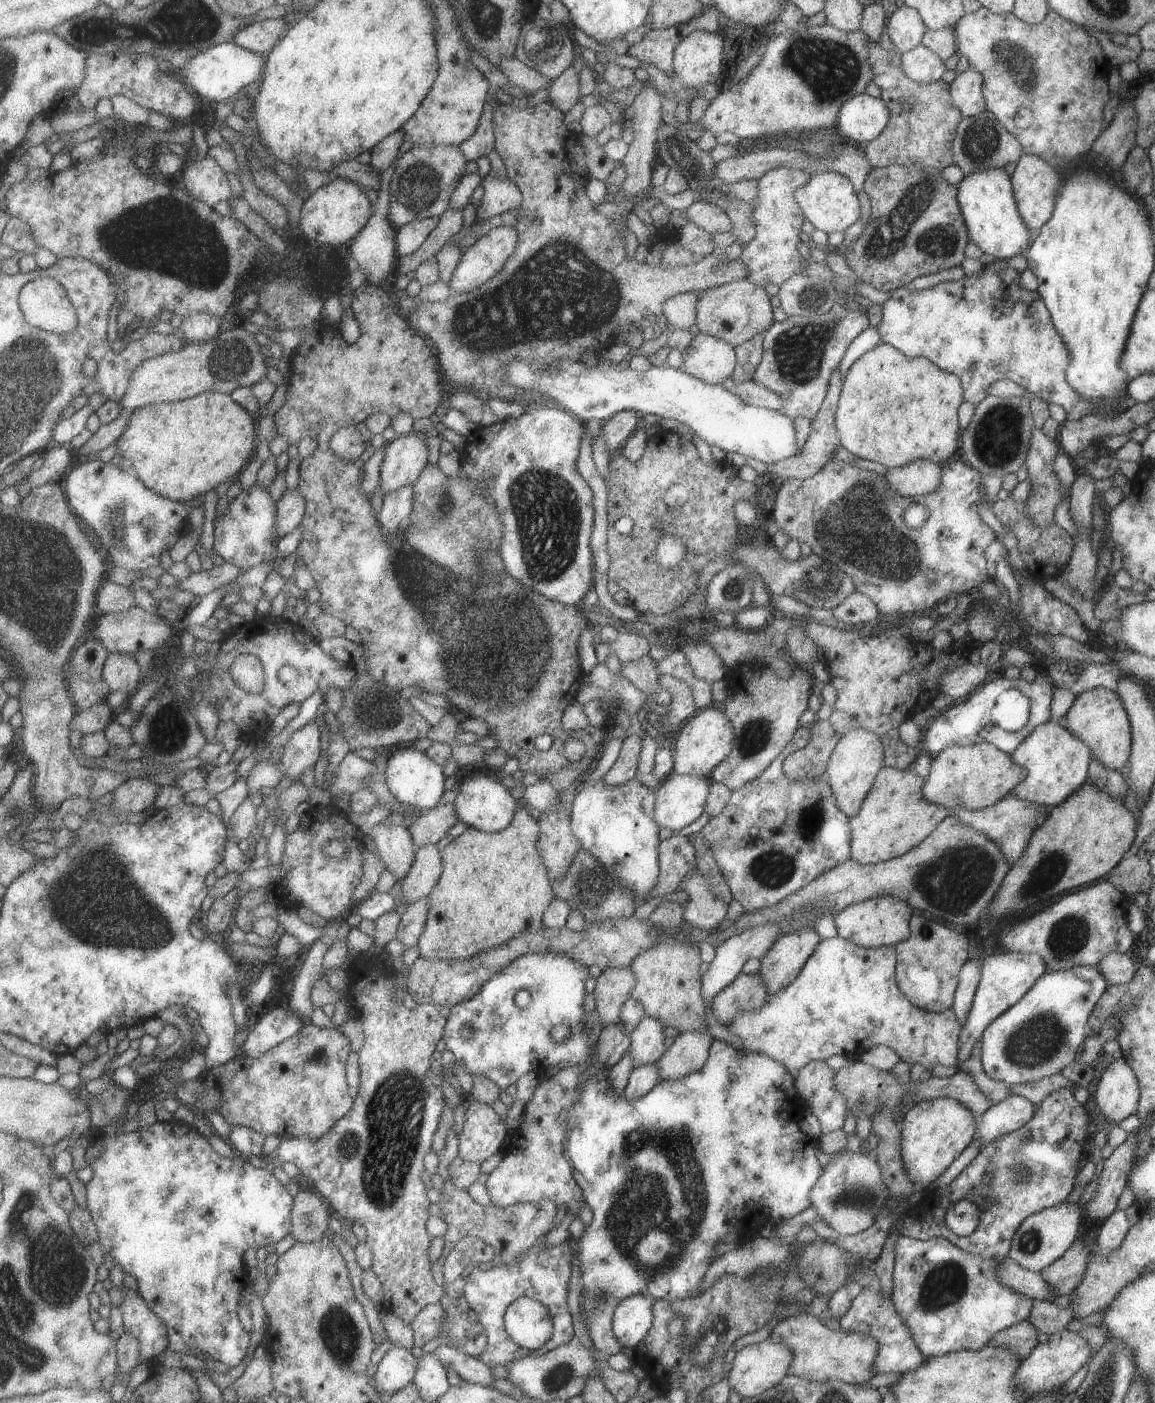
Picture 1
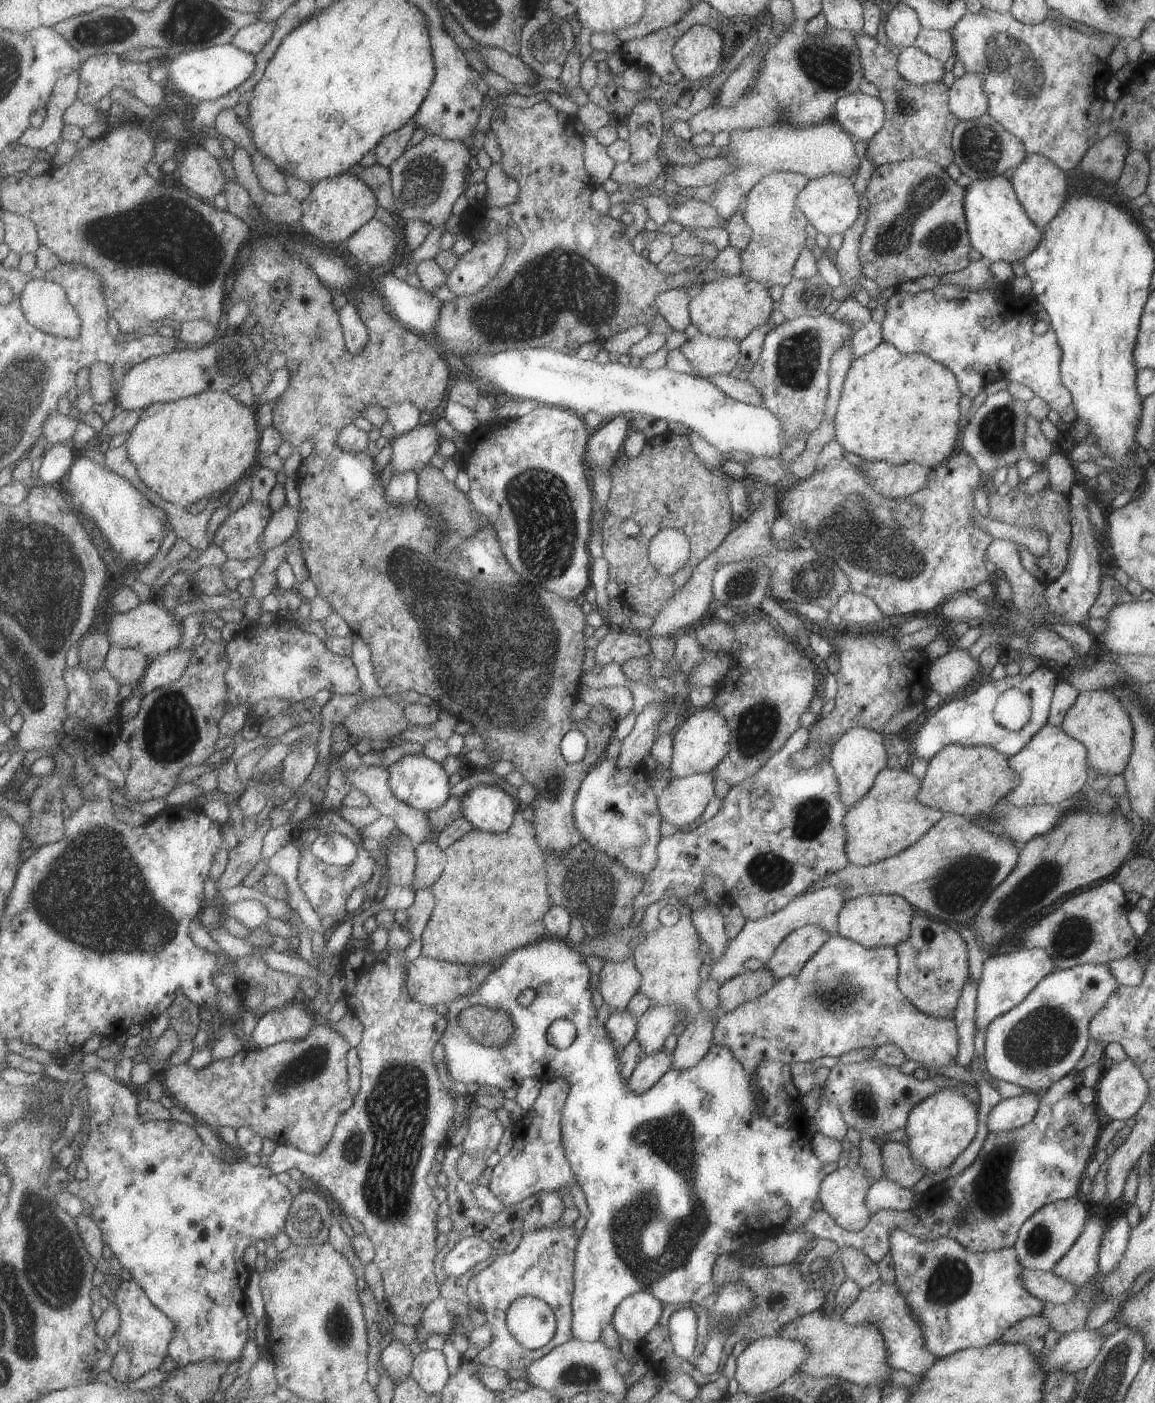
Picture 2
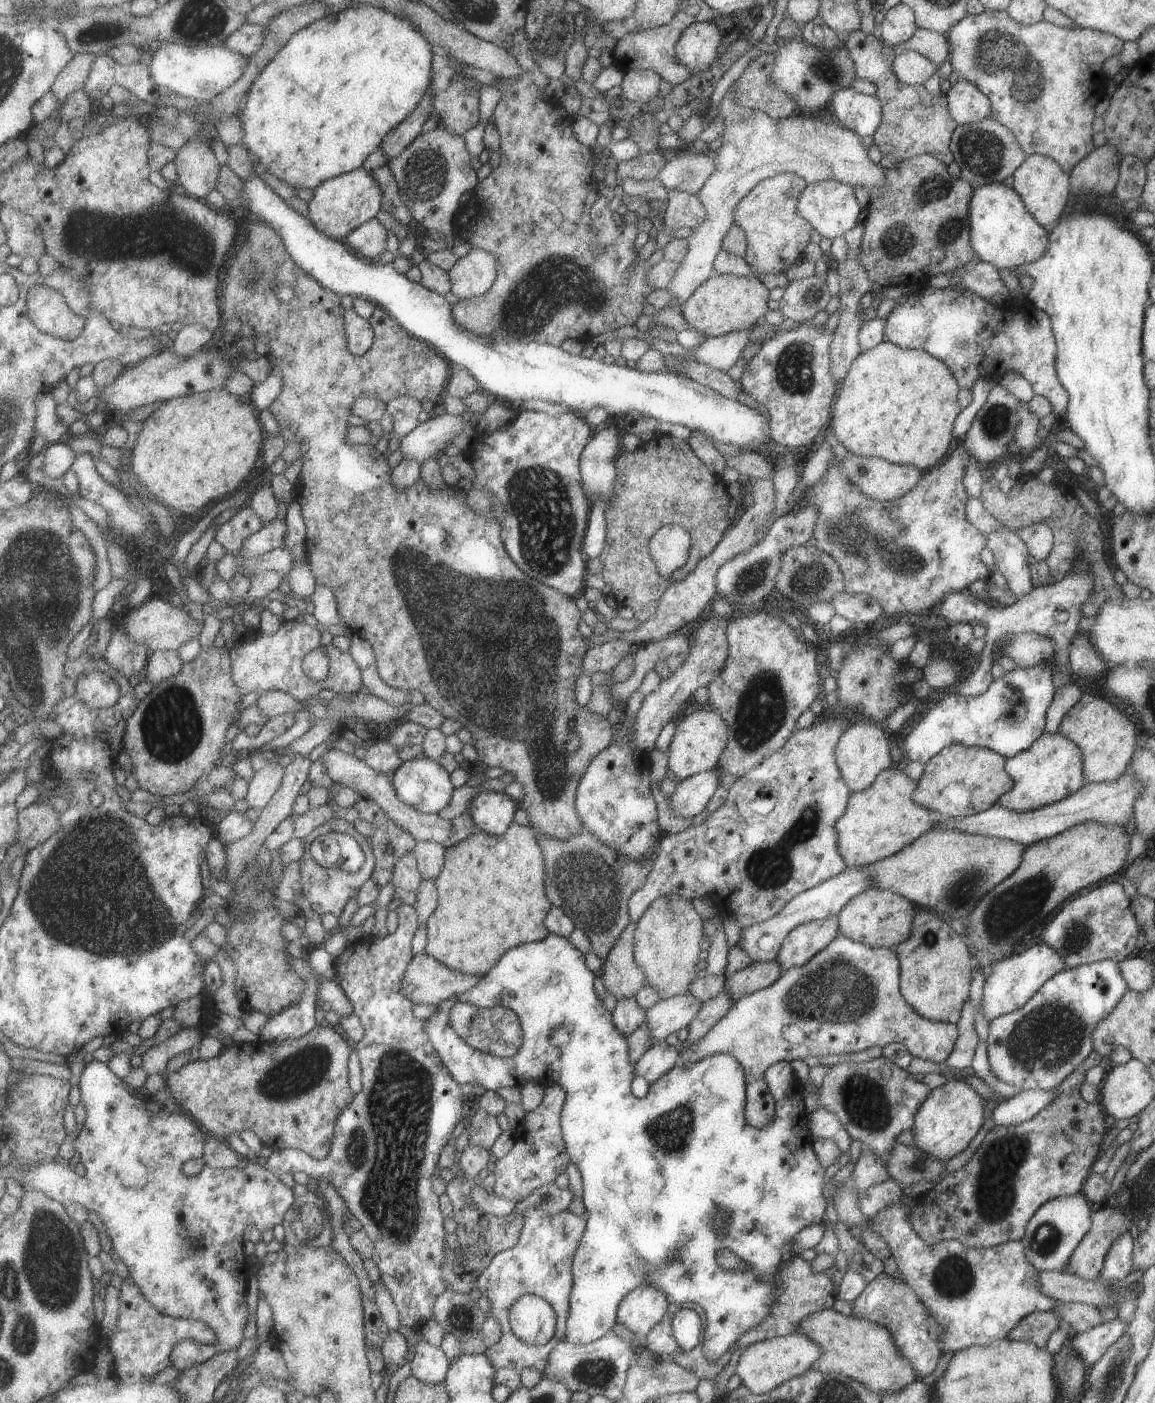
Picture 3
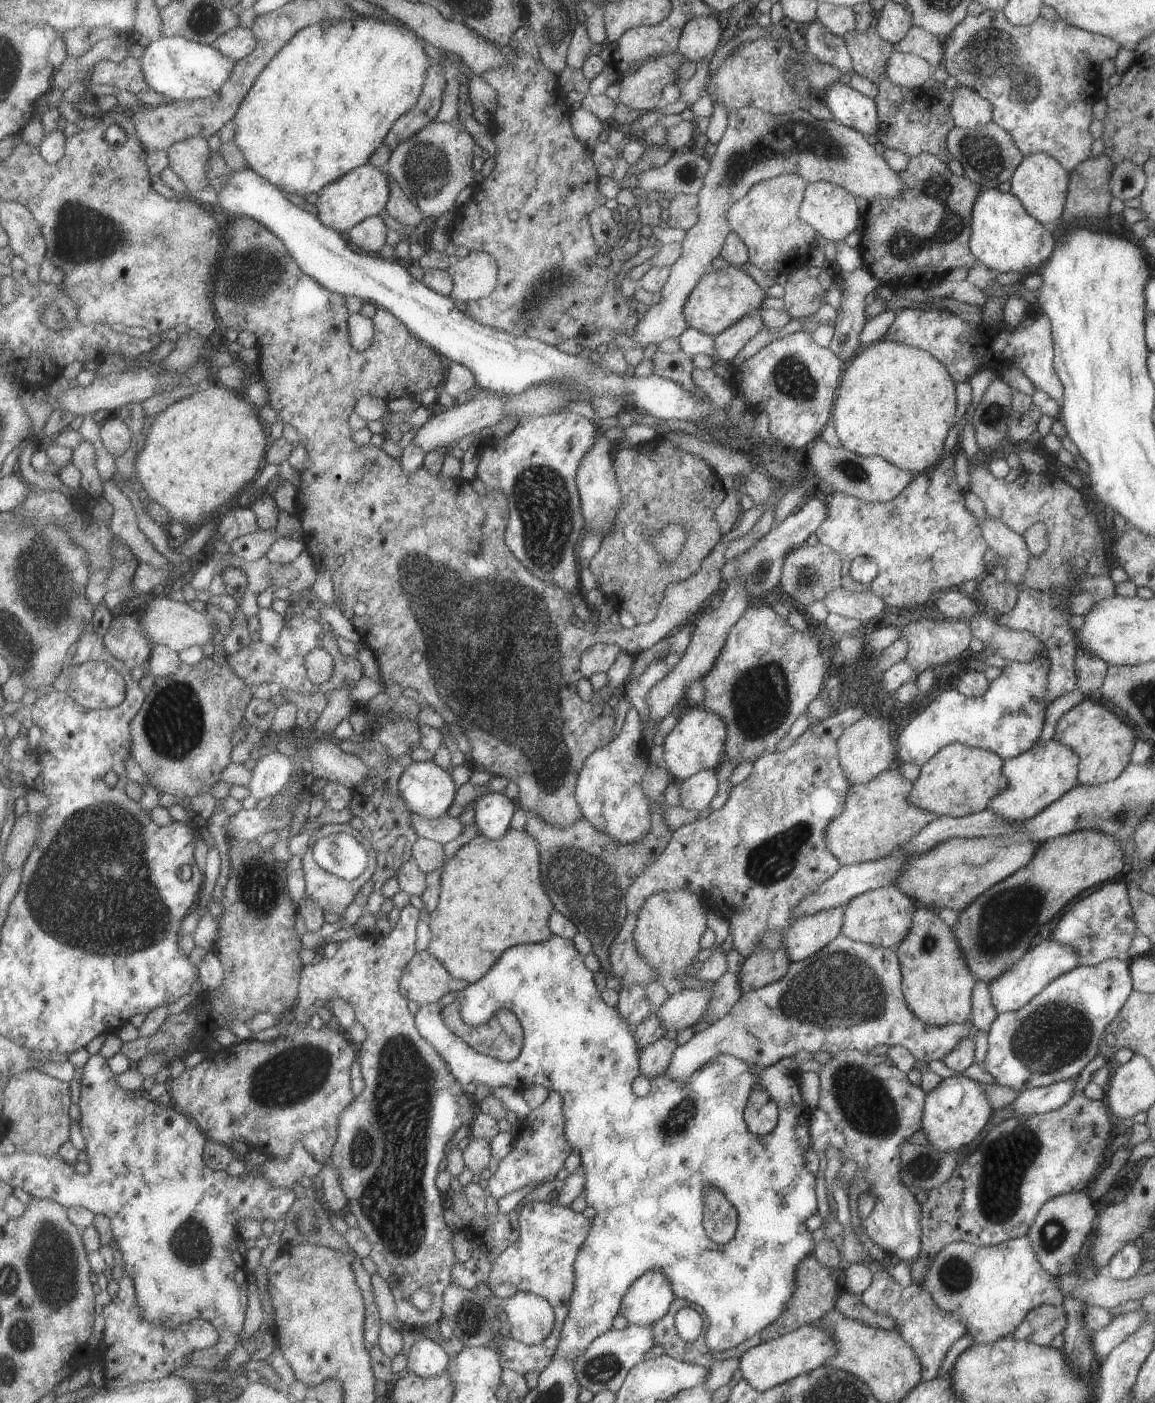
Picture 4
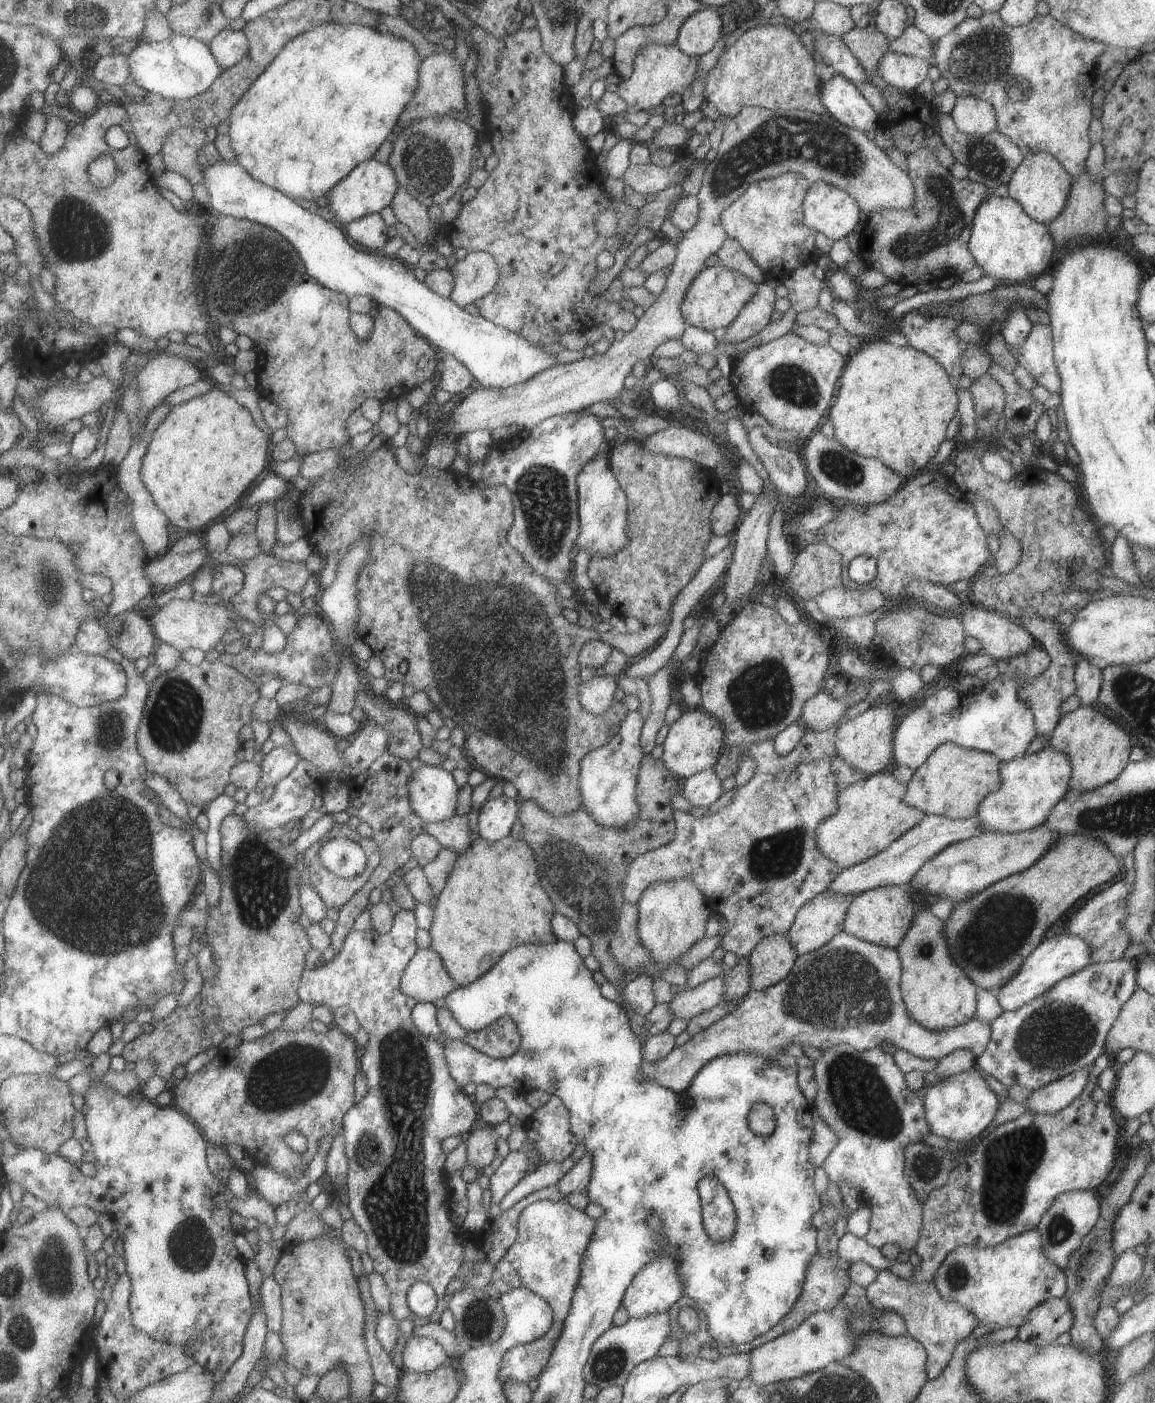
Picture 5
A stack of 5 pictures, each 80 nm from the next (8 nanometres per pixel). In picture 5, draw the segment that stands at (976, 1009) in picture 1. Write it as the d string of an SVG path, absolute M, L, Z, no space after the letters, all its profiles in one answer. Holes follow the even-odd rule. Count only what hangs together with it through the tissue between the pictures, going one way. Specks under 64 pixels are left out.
M1054 935L1041 941L1021 963L1019 970L1002 986L994 991L999 1006L1004 1011L1014 1011L1022 1004L1028 1003L1032 998L1045 992L1058 980L1073 974L1088 964L1090 948L1078 936Z

